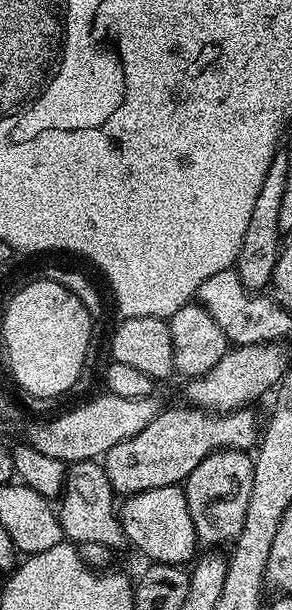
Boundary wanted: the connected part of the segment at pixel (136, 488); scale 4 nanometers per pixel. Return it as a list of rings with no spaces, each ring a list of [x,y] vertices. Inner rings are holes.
[[[184,406],[185,408],[169,408],[158,411],[155,419],[149,423],[147,430],[139,430],[135,438],[127,438],[119,442],[119,446],[111,446],[111,450],[103,457],[103,467],[110,486],[118,497],[134,496],[143,490],[155,490],[159,486],[181,484],[207,458],[207,454],[217,452],[220,448],[239,448],[249,450],[258,443],[259,424],[252,407],[237,408],[234,412],[206,412],[203,408]]]

